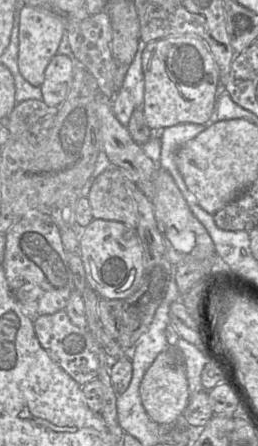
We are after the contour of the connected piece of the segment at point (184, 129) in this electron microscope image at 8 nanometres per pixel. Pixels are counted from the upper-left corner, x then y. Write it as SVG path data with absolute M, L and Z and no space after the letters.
M216 103L210 119L205 124L182 123L167 127L160 131L161 155L159 166L171 174L185 200L186 198L183 191L186 190L189 192L189 190L175 163L176 152L182 145L194 139L198 134L217 121Z

